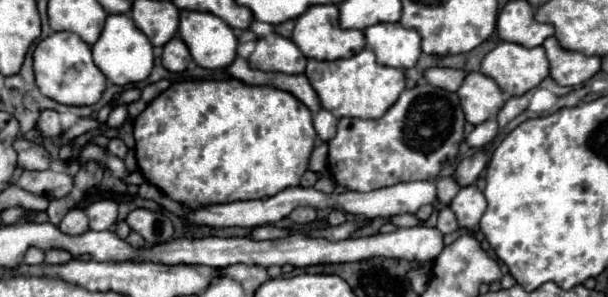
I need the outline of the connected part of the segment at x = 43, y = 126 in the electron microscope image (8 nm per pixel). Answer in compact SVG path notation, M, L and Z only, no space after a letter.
M43 111L37 121L37 129L47 137L57 137L61 133L59 113L57 111Z

